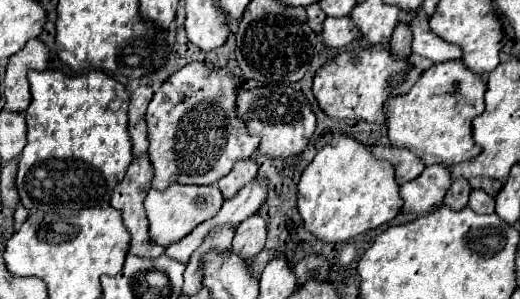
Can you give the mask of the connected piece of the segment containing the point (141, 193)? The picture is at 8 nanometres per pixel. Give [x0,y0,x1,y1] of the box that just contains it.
[111,154,165,258]

